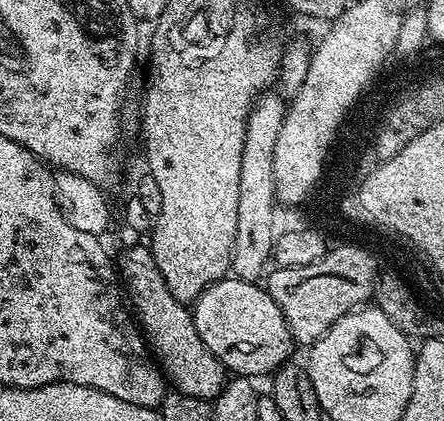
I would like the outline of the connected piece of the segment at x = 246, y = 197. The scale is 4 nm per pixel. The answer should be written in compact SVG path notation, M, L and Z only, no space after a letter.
M265 90L258 95L249 117L245 119L243 162L239 162L239 219L235 225L235 246L231 258L231 272L238 280L260 281L266 271L265 263L268 265L273 255L273 223L277 220L279 209L275 190L275 138L279 138L286 107L287 101L281 97L280 91Z

